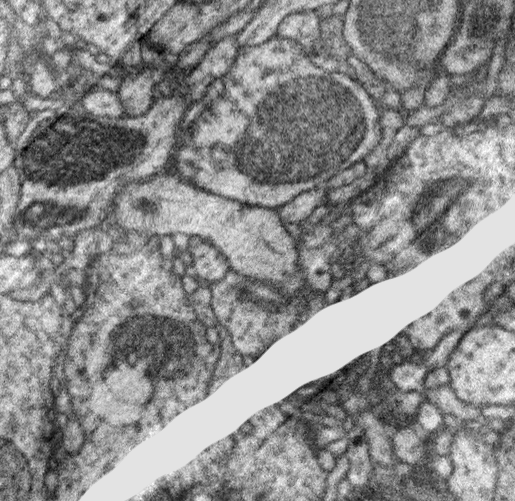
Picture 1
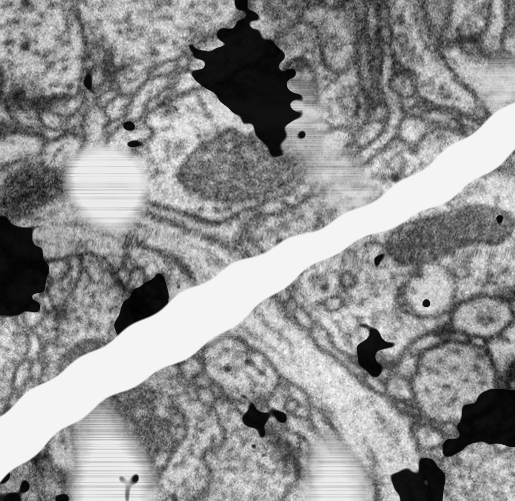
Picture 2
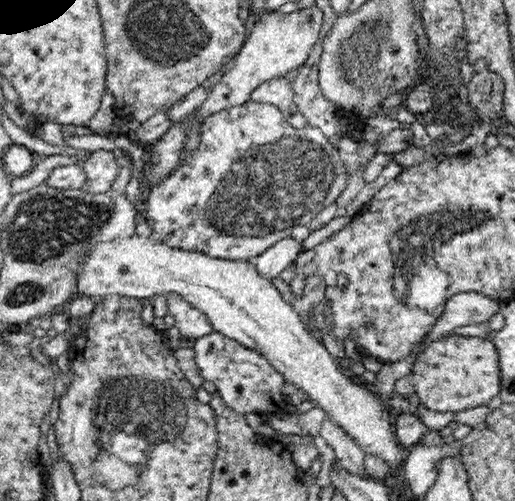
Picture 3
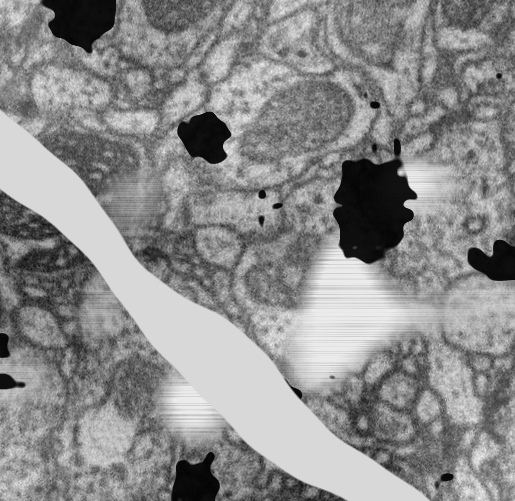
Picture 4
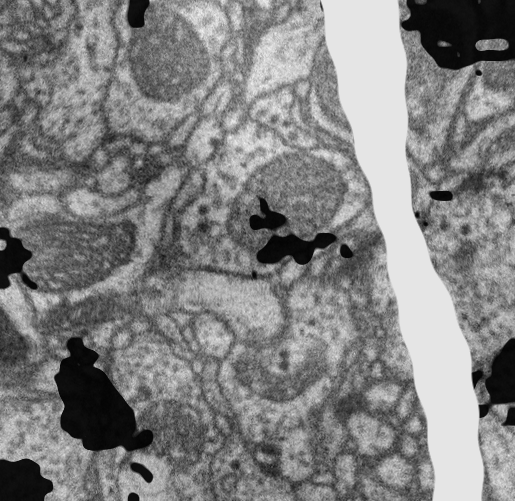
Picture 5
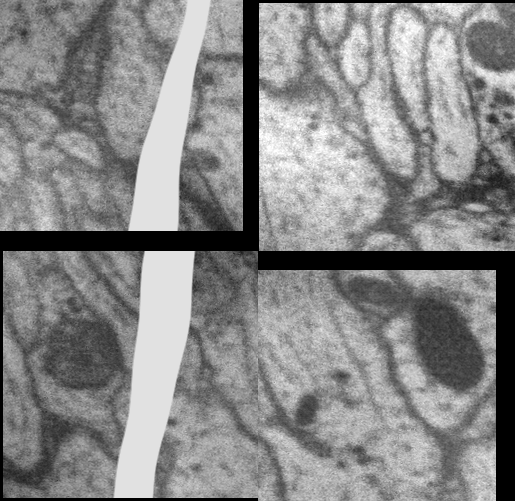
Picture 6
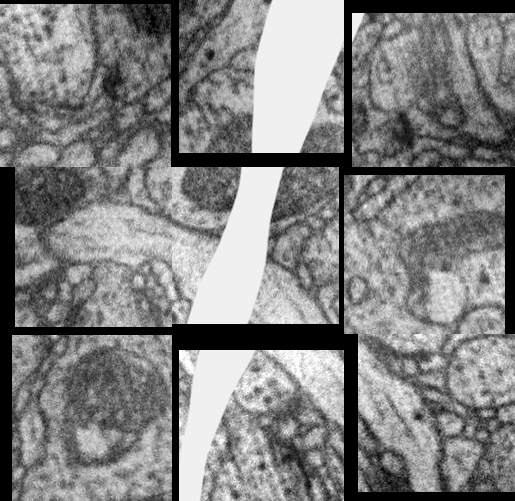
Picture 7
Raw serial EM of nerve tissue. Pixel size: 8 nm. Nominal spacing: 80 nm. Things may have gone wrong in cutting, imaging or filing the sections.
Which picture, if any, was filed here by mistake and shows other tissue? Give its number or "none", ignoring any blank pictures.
6

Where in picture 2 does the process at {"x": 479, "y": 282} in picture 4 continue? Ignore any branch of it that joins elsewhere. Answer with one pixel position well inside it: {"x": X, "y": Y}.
{"x": 455, "y": 382}

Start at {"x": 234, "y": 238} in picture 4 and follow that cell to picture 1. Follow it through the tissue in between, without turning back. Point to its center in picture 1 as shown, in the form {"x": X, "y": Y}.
{"x": 210, "y": 265}

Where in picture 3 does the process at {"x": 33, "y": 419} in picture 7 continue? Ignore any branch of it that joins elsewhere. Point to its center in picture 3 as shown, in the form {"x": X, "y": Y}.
{"x": 64, "y": 483}

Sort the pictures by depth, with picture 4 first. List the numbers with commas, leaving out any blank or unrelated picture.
4, 5, 1, 3, 7, 2

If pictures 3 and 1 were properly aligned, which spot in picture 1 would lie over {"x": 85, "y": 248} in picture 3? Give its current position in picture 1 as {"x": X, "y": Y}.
{"x": 99, "y": 175}

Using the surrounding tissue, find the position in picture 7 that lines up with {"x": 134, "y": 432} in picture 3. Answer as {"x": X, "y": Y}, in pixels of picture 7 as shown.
{"x": 118, "y": 407}

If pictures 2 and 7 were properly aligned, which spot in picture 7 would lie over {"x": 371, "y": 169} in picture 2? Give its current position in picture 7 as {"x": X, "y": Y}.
{"x": 394, "y": 198}

